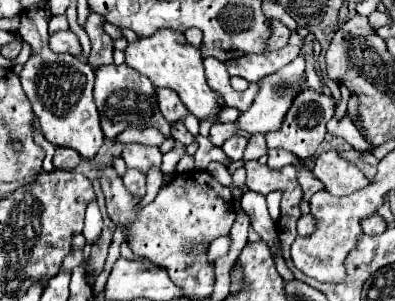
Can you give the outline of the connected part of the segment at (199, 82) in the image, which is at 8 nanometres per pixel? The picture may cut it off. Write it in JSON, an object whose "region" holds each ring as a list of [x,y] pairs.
{"region":[[[161,28],[153,36],[137,36],[137,40],[129,42],[125,48],[125,62],[139,74],[147,76],[157,88],[175,90],[185,102],[187,110],[197,118],[207,118],[219,112],[217,94],[207,86],[207,80],[203,74],[203,56],[199,48],[191,46],[185,40],[183,32]]]}

